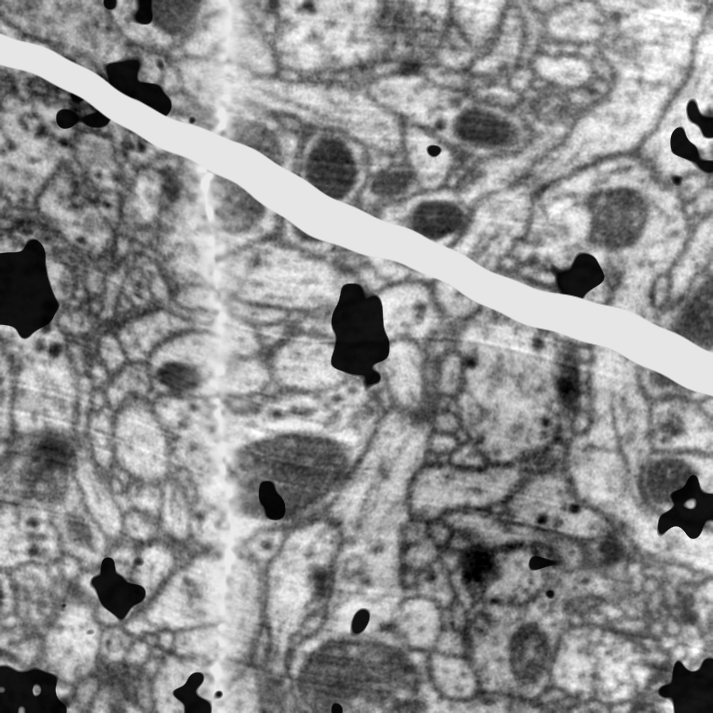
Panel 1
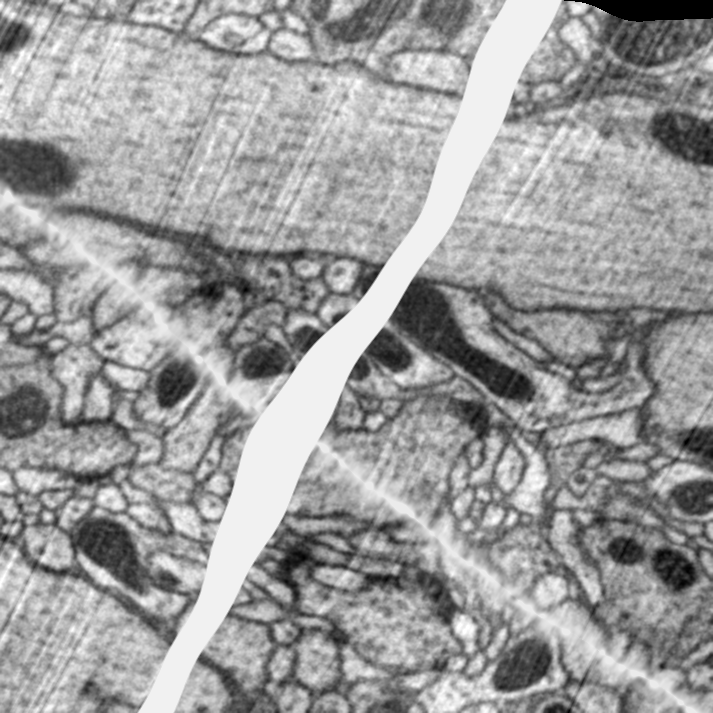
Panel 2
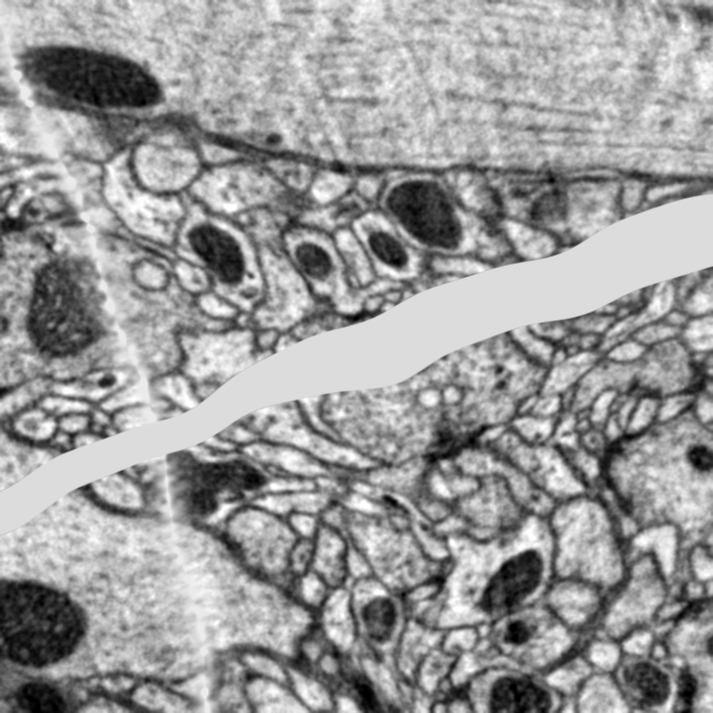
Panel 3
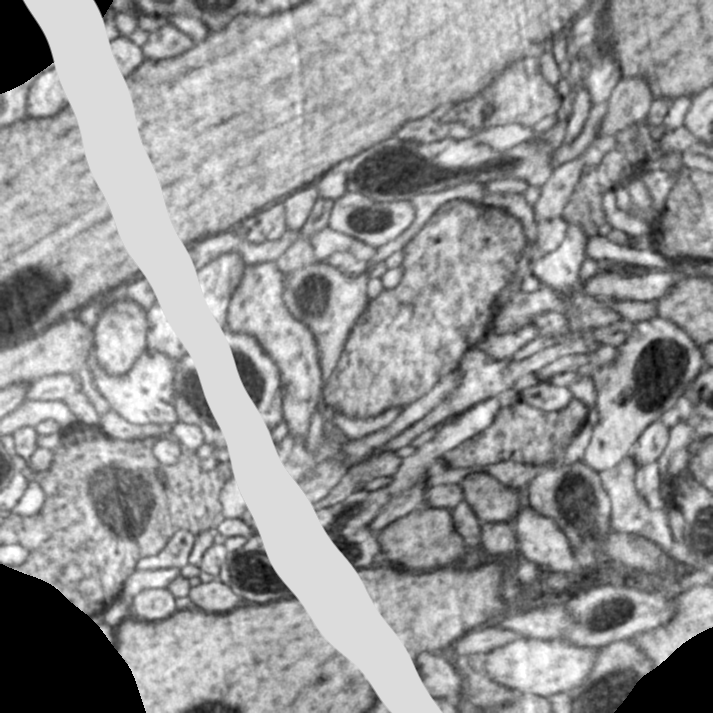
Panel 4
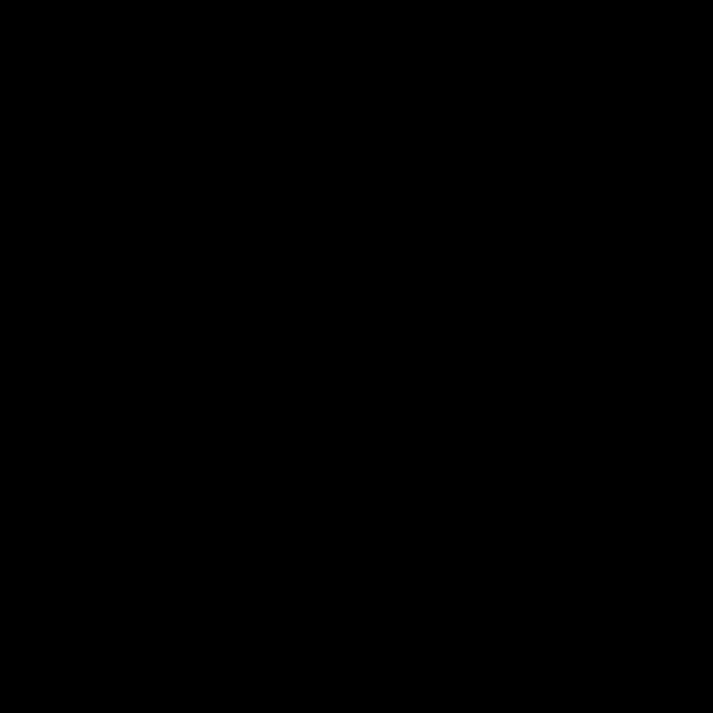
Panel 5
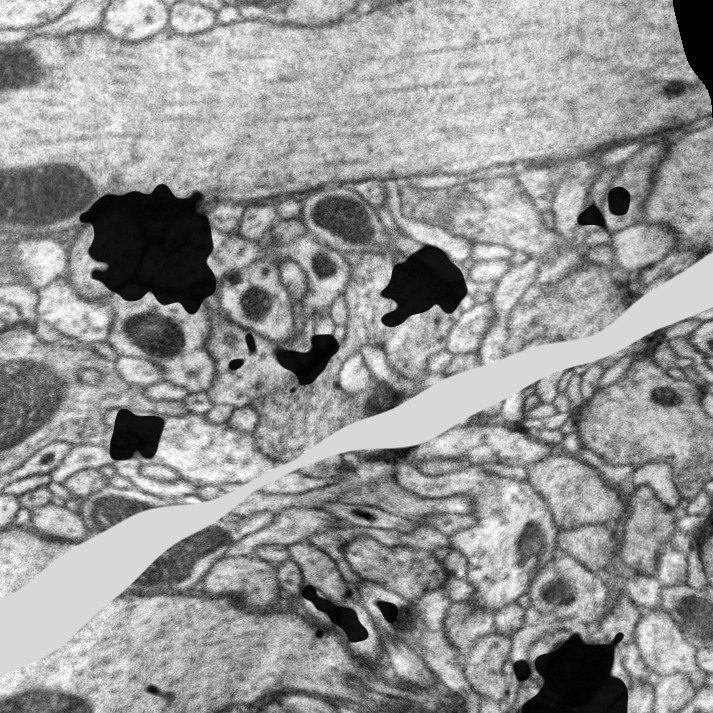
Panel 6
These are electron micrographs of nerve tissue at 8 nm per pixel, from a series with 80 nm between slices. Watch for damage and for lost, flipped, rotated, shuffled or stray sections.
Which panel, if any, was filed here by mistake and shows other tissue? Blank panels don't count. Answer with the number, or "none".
1

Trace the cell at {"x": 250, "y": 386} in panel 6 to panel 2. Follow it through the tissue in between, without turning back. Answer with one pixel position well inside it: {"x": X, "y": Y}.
{"x": 201, "y": 325}

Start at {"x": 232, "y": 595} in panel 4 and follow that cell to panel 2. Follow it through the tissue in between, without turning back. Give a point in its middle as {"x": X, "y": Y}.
{"x": 49, "y": 546}

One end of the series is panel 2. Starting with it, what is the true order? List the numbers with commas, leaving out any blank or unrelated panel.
2, 4, 3, 6

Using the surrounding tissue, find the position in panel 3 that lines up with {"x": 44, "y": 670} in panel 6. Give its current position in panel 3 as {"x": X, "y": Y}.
{"x": 53, "y": 565}

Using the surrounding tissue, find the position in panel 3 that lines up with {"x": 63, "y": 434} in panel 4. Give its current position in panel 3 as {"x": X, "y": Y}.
{"x": 59, "y": 220}

